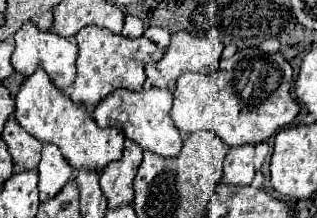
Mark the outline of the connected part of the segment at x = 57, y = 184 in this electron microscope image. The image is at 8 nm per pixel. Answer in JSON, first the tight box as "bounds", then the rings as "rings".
{"bounds":[38,143,74,201],"rings":[[[44,143],[38,173],[40,173],[40,181],[38,181],[40,201],[46,201],[54,197],[70,181],[74,171],[70,171],[66,159],[62,159],[62,151],[58,151],[58,147]]]}

